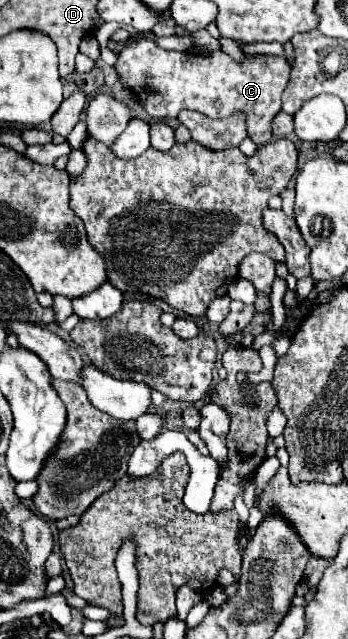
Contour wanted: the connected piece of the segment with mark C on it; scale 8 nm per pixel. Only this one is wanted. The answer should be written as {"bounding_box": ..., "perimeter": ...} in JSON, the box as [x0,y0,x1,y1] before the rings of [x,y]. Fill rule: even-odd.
{"bounding_box":[115,40,289,144],"perimeter":[[[137,40],[125,46],[117,54],[117,64],[115,72],[119,80],[135,94],[139,104],[143,106],[145,114],[149,118],[177,118],[181,110],[197,110],[209,118],[227,118],[227,114],[243,112],[245,122],[247,122],[247,136],[257,144],[267,144],[273,138],[271,124],[273,118],[281,112],[281,94],[289,82],[289,62],[281,56],[253,56],[253,54],[243,54],[243,60],[233,60],[227,52],[215,50],[215,52],[197,52],[197,50],[187,50],[187,52],[173,52],[173,50],[163,50],[159,48],[153,40]]]}

